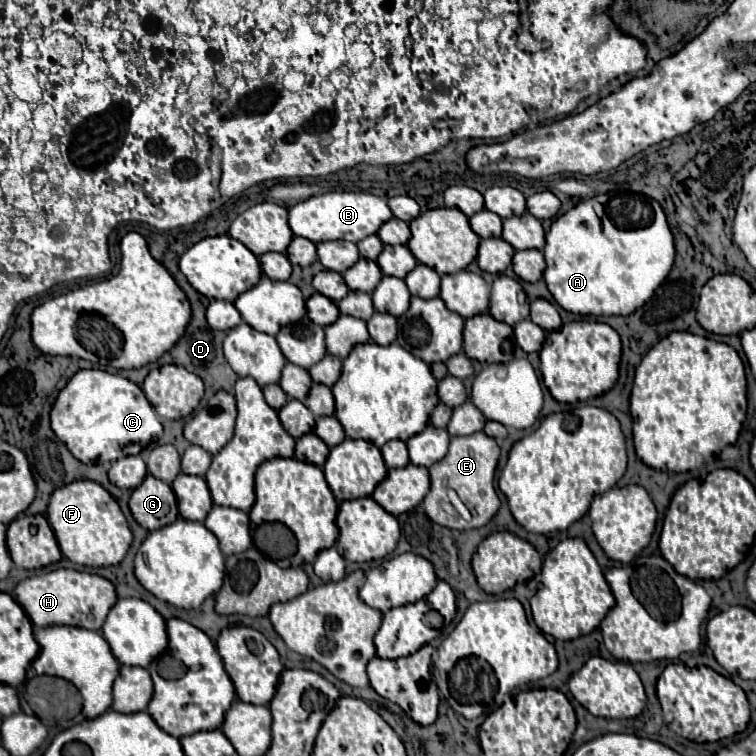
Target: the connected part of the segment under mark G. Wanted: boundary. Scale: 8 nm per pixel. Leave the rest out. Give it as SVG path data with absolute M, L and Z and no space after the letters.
M148 474L130 496L130 510L136 522L146 530L158 530L178 518L176 496L172 488Z

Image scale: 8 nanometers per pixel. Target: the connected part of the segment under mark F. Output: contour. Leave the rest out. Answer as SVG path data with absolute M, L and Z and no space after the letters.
M76 480L56 490L48 504L48 522L56 534L62 554L82 566L104 568L116 566L124 560L132 544L132 530L108 490L92 480Z

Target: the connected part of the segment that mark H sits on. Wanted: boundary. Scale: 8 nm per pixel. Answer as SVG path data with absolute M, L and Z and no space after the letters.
M58 568L42 576L32 576L22 580L14 588L16 602L24 608L28 618L34 626L54 626L54 624L68 624L68 626L80 626L86 630L100 630L104 624L104 618L108 616L108 610L116 602L116 590L114 584L102 576L88 574L68 568Z

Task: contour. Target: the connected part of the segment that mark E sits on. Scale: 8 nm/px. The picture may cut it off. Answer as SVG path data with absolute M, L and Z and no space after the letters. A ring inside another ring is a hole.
M476 432L472 436L454 436L450 440L448 454L434 466L430 466L430 492L424 498L424 508L426 514L432 522L452 528L452 530L470 530L470 528L480 528L484 526L500 508L500 498L494 488L494 472L496 464L500 458L500 446L496 444L494 438L486 436L484 432ZM446 488L454 488L460 496L460 500L468 506L472 520L466 522L464 518L458 516L458 512L452 508L446 496Z

